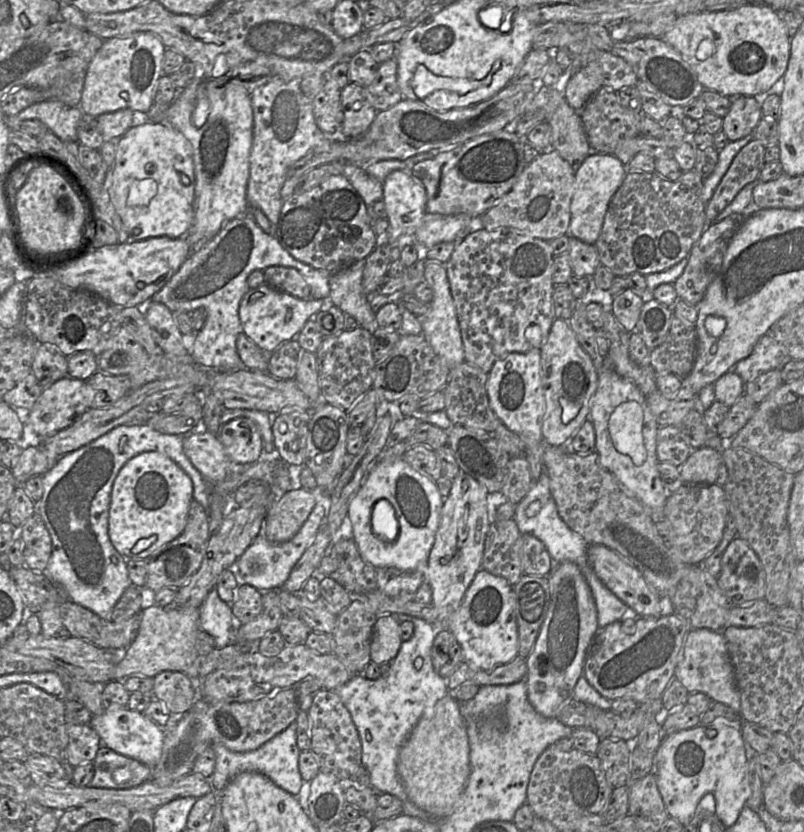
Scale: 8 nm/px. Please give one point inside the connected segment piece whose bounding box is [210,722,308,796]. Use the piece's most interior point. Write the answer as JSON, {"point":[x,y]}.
{"point":[278,759]}

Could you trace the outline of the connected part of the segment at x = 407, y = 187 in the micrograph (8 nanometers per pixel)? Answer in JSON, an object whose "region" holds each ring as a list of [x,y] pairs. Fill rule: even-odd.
{"region":[[[395,170],[391,172],[382,182],[383,198],[387,219],[390,226],[387,234],[379,235],[380,243],[394,246],[396,241],[403,235],[413,235],[416,229],[424,221],[427,201],[426,190],[422,183],[415,178],[411,172]]]}

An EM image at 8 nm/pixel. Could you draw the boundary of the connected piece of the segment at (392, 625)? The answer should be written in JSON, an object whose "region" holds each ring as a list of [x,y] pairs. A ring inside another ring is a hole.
{"region":[[[396,615],[379,616],[374,625],[371,639],[371,661],[377,665],[393,661],[400,650],[401,622]]]}

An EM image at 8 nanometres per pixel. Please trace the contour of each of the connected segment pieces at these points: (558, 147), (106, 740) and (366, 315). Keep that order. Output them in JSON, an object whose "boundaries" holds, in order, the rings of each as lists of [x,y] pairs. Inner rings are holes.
{"boundaries":[[[[545,85],[540,88],[538,93],[534,93],[534,88],[532,86],[532,91],[526,96],[524,114],[538,109],[544,109],[547,113],[547,120],[545,122],[550,125],[552,130],[551,149],[558,152],[576,173],[583,161],[591,153],[591,147],[579,112],[568,104],[562,92],[558,91],[557,88],[547,87]]],[[[107,708],[101,715],[93,715],[89,724],[100,736],[102,744],[113,751],[133,758],[149,767],[160,759],[165,738],[165,730],[145,716],[130,708]]],[[[359,260],[332,273],[329,298],[345,315],[354,317],[359,327],[373,334],[378,325],[376,315],[369,306],[369,296],[362,287],[364,267],[365,260]]]]}

